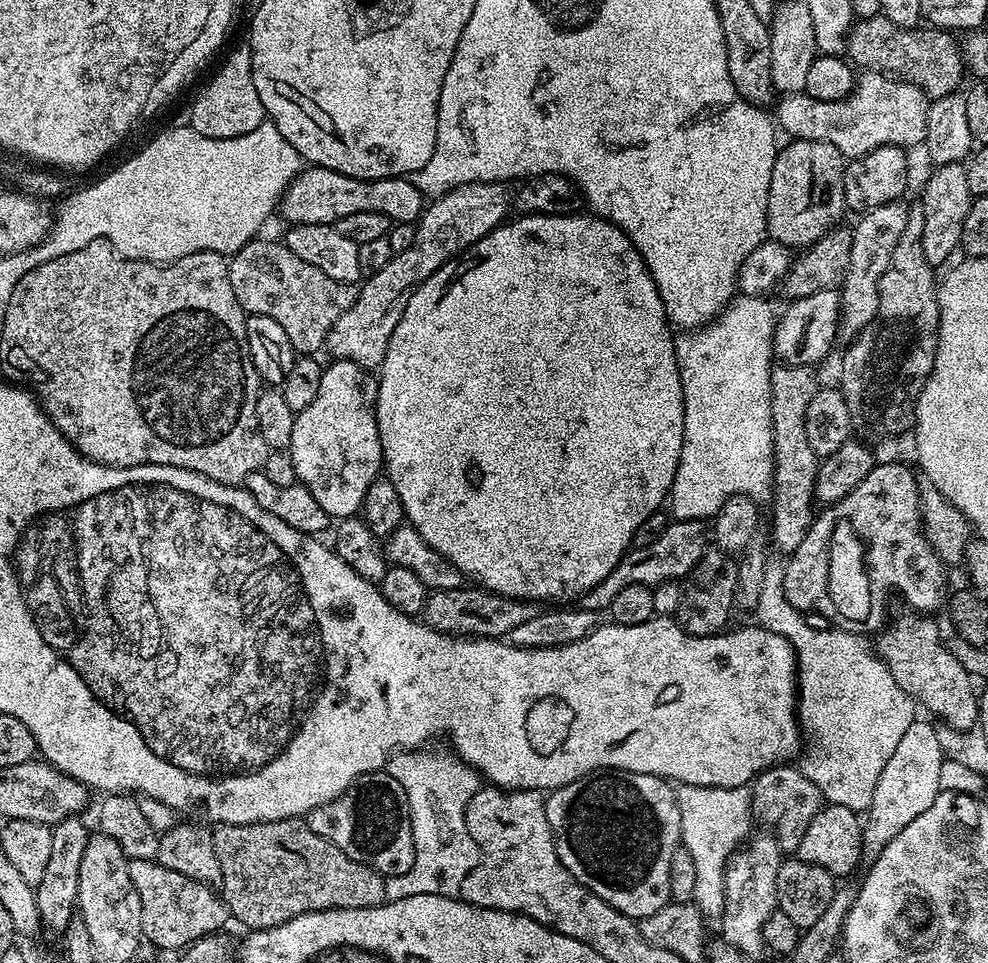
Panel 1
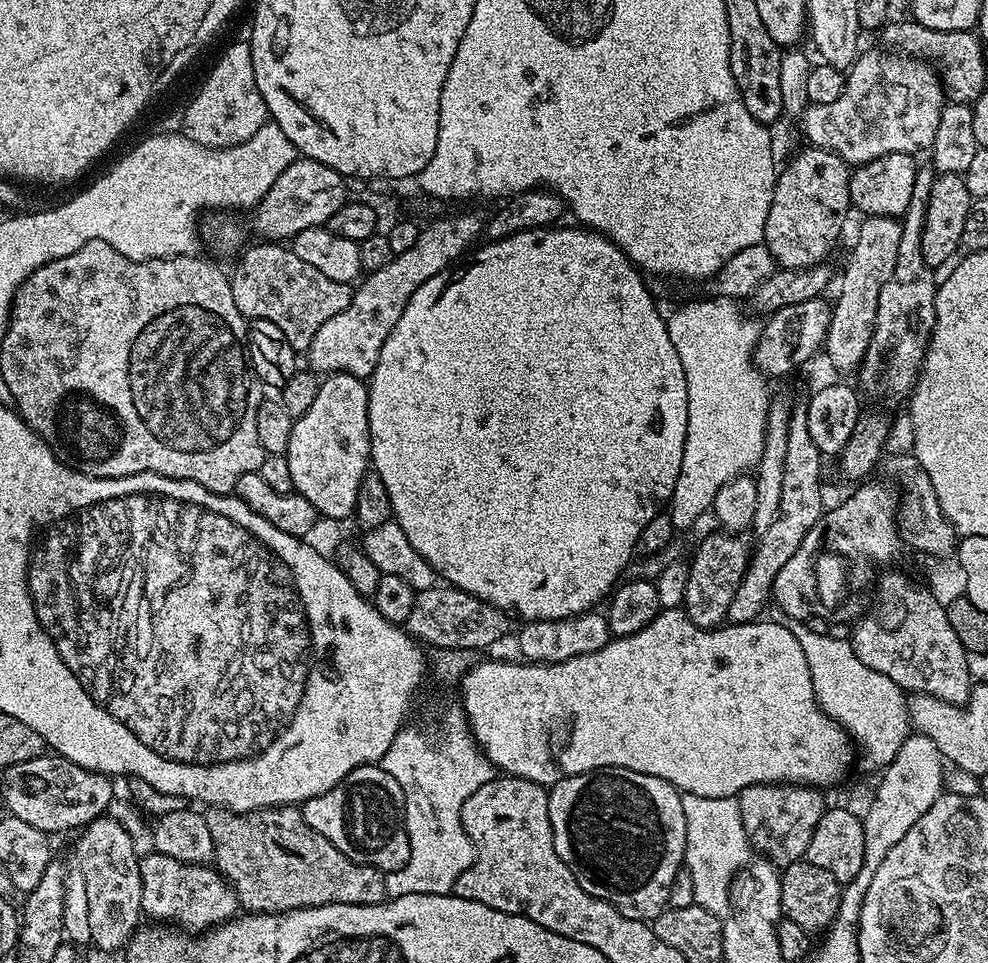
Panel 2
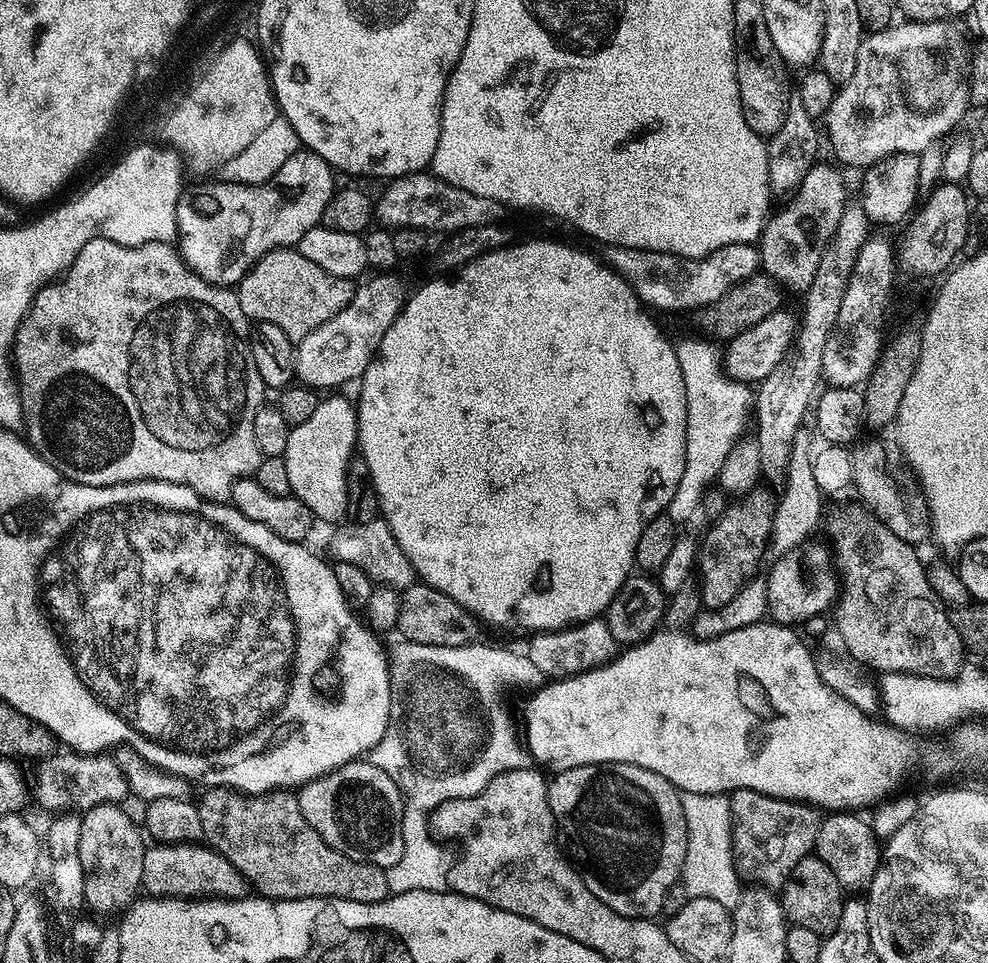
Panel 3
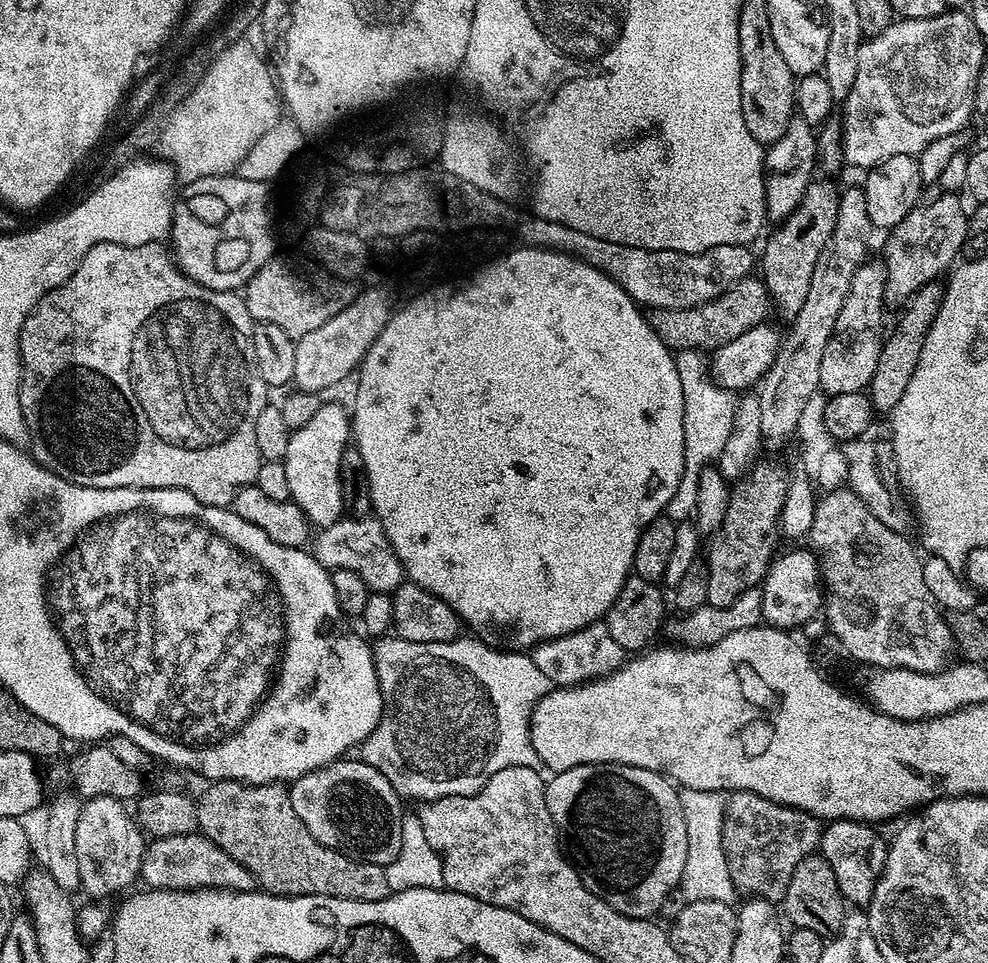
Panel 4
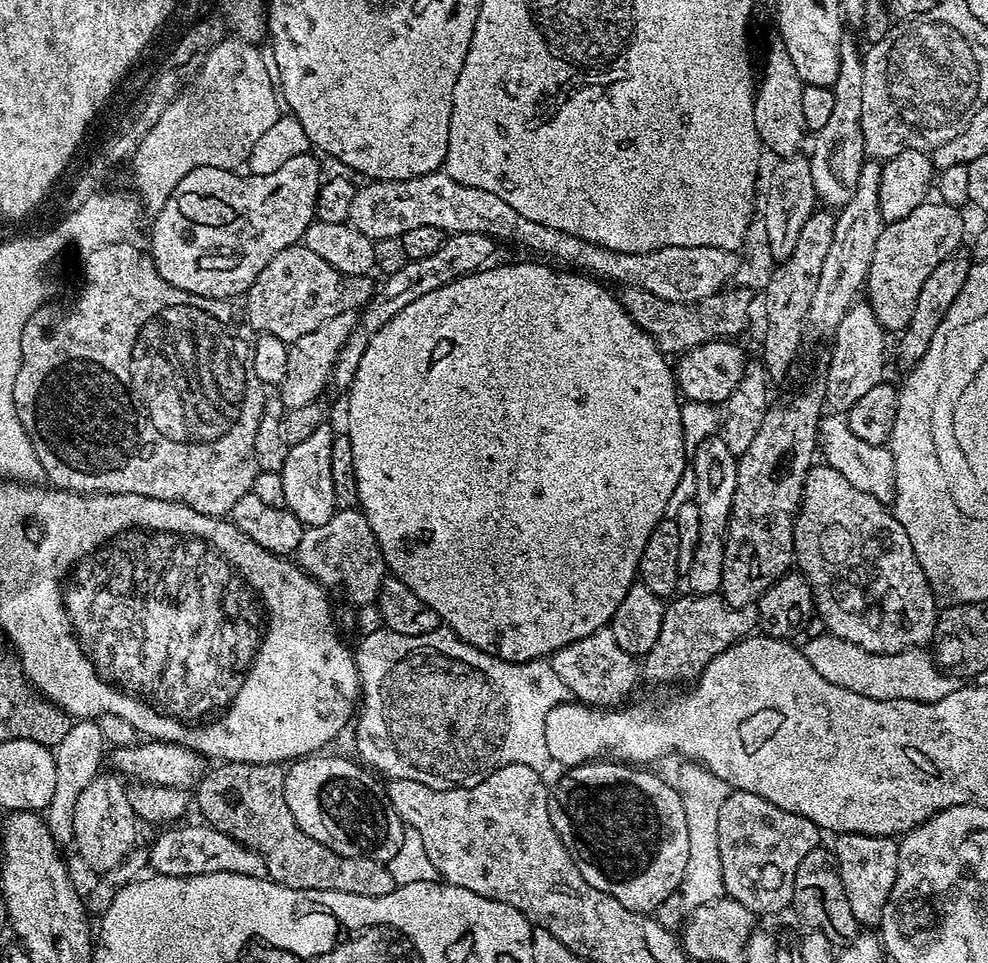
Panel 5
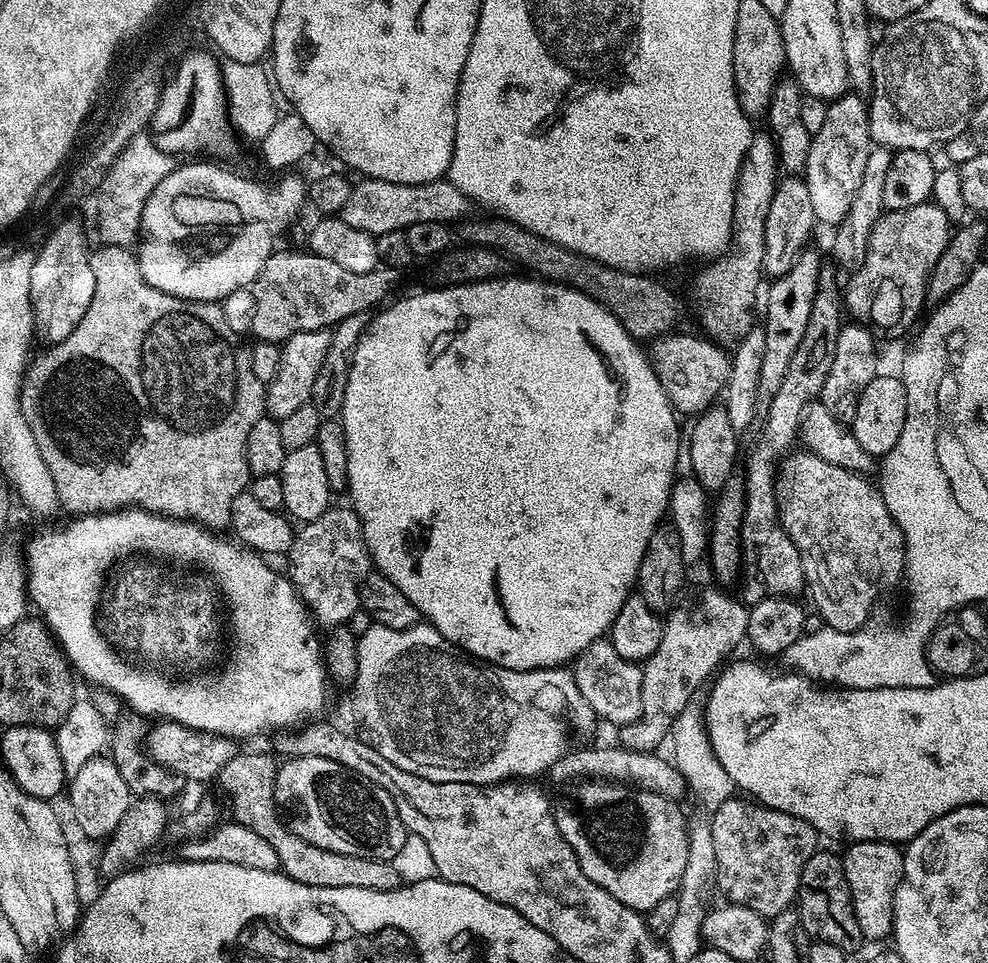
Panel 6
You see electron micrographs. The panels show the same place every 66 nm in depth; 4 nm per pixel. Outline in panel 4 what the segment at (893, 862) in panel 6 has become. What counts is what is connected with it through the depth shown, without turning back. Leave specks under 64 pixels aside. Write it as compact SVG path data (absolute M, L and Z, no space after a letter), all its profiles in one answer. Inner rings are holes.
M833 820L823 825L820 834L819 855L830 862L830 870L834 870L834 878L838 878L838 890L852 906L871 903L888 857L889 841L883 840L872 828L875 827L863 820Z

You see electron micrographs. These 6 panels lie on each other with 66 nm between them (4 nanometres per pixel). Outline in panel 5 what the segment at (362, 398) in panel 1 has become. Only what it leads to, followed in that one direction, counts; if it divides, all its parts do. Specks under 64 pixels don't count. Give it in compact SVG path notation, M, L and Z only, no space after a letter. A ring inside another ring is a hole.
M321 426L302 442L291 445L286 454L286 462L280 471L282 487L286 494L285 508L289 508L302 522L305 528L322 526L330 522L330 518L338 511L334 498L334 478L330 475L330 446L332 445L333 429Z

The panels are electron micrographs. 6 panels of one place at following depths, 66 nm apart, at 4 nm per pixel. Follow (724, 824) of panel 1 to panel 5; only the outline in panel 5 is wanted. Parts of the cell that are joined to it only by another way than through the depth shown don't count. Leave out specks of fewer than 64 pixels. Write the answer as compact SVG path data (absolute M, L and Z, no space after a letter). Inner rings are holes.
M699 762L685 763L680 772L678 791L682 796L682 810L686 810L686 830L690 837L690 858L686 858L686 874L682 874L679 892L685 909L691 910L706 902L725 899L722 882L722 858L718 858L718 813L729 794L728 783L718 778Z

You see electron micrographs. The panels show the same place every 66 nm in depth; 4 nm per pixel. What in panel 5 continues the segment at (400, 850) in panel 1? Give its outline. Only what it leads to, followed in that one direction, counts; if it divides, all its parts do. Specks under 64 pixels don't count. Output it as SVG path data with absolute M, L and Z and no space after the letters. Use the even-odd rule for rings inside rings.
M328 754L301 756L287 765L284 797L290 814L294 814L294 822L310 838L343 856L385 862L397 856L406 843L406 825L388 800L385 785L359 763L356 765L344 756L324 755Z

